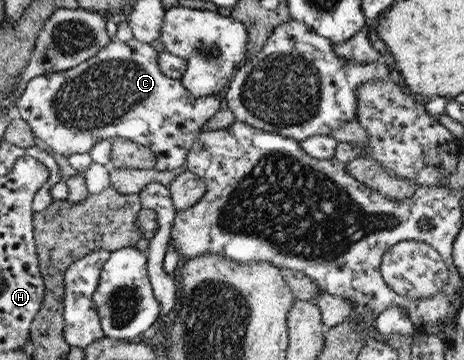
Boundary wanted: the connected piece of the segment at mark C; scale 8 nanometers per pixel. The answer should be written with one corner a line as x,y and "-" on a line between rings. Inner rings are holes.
135,37
129,42
113,39
93,58
69,70
33,77
16,100
21,119
27,121
38,142
67,158
91,151
103,139
126,139
149,148
157,156
153,170
183,168
203,125
221,110
221,102
215,95
198,97
187,90
179,79
171,78
161,69
158,56
149,43
139,42

